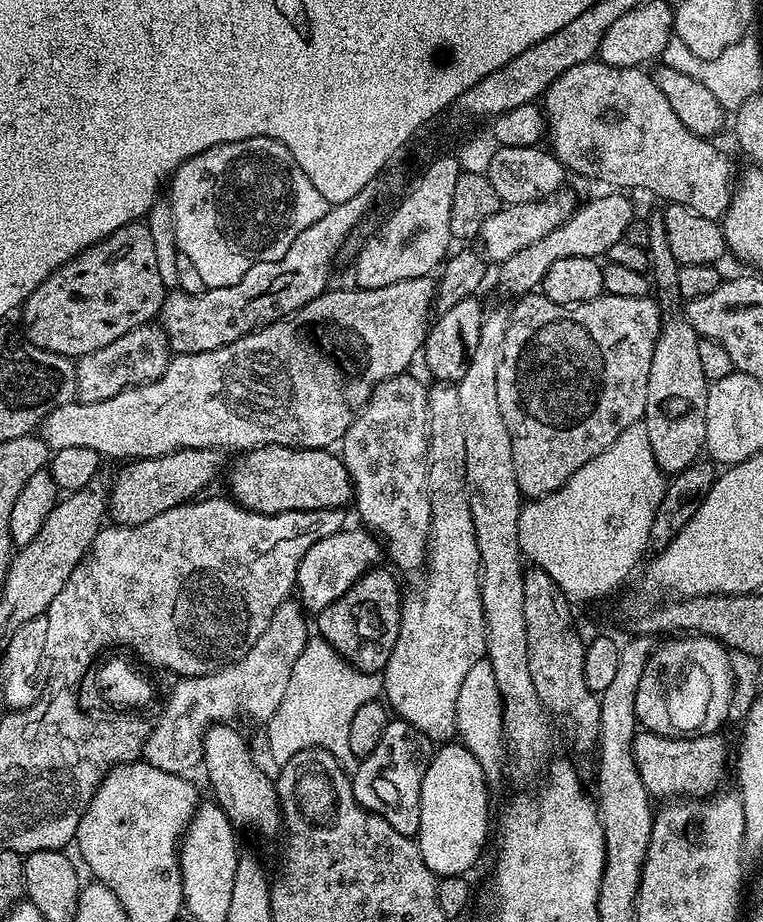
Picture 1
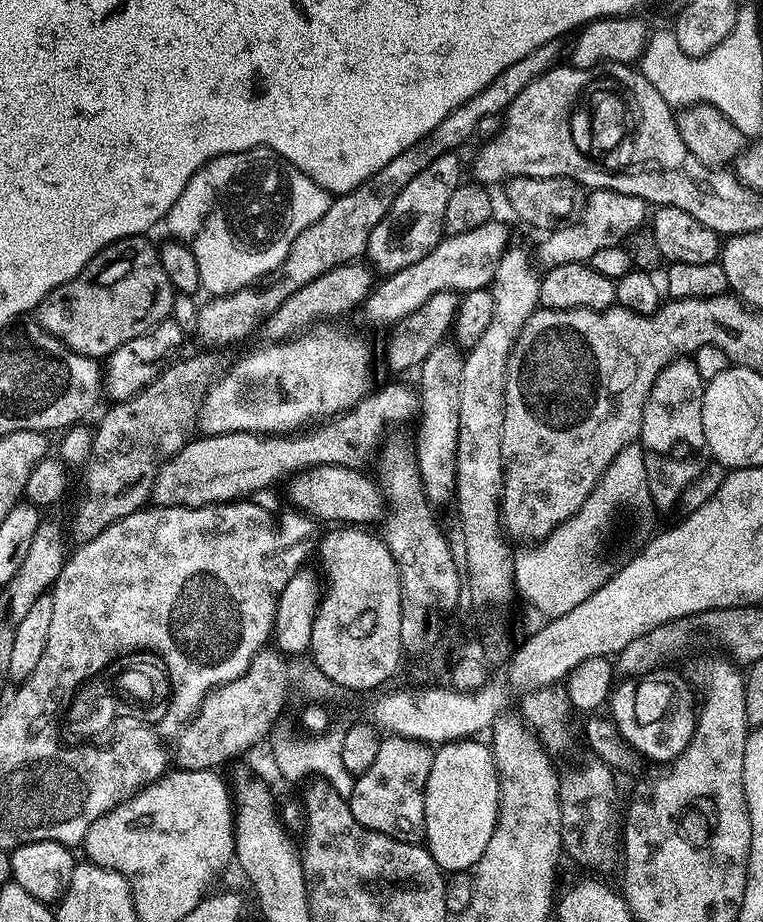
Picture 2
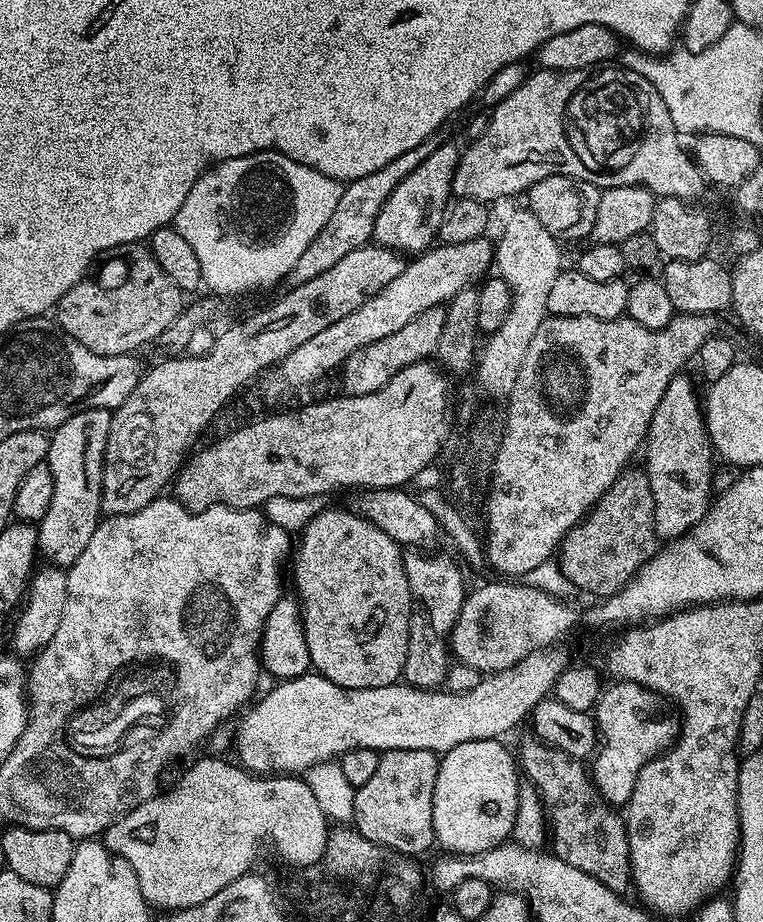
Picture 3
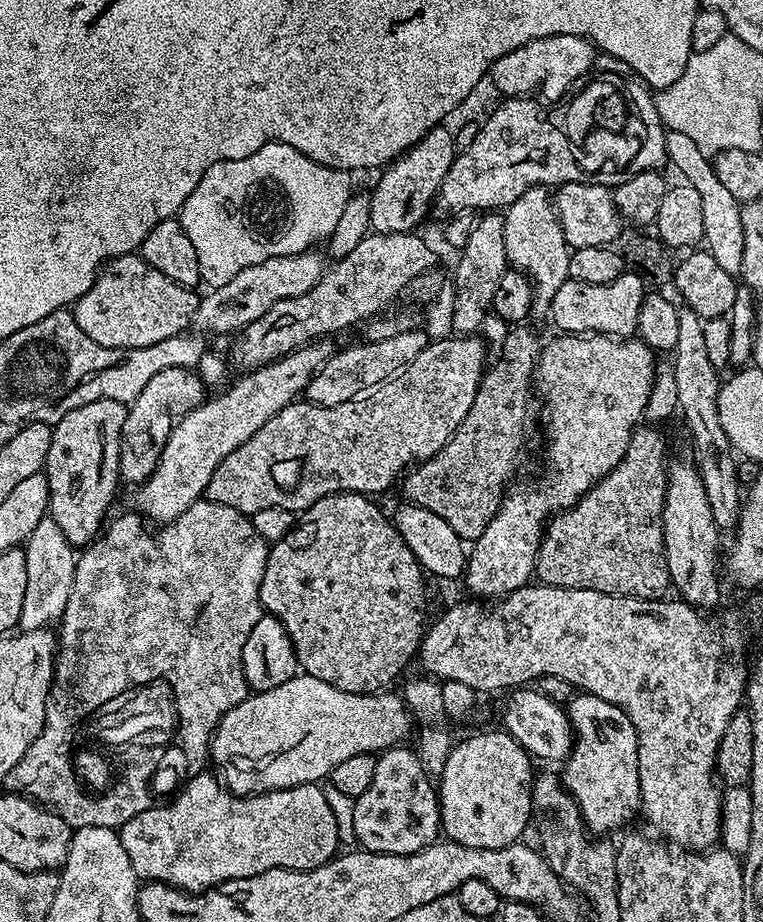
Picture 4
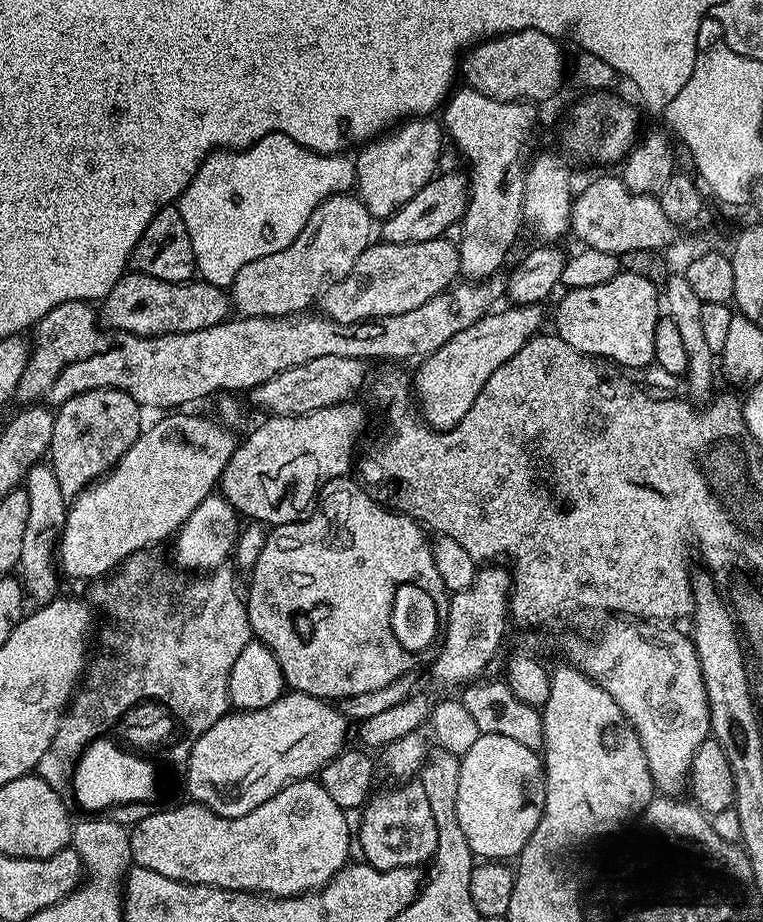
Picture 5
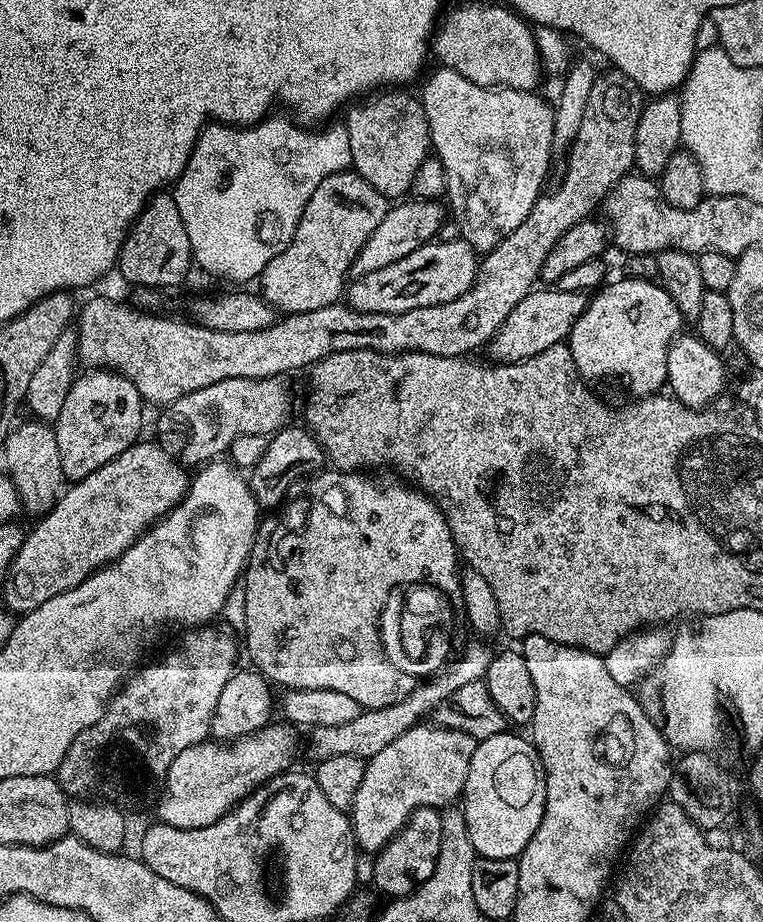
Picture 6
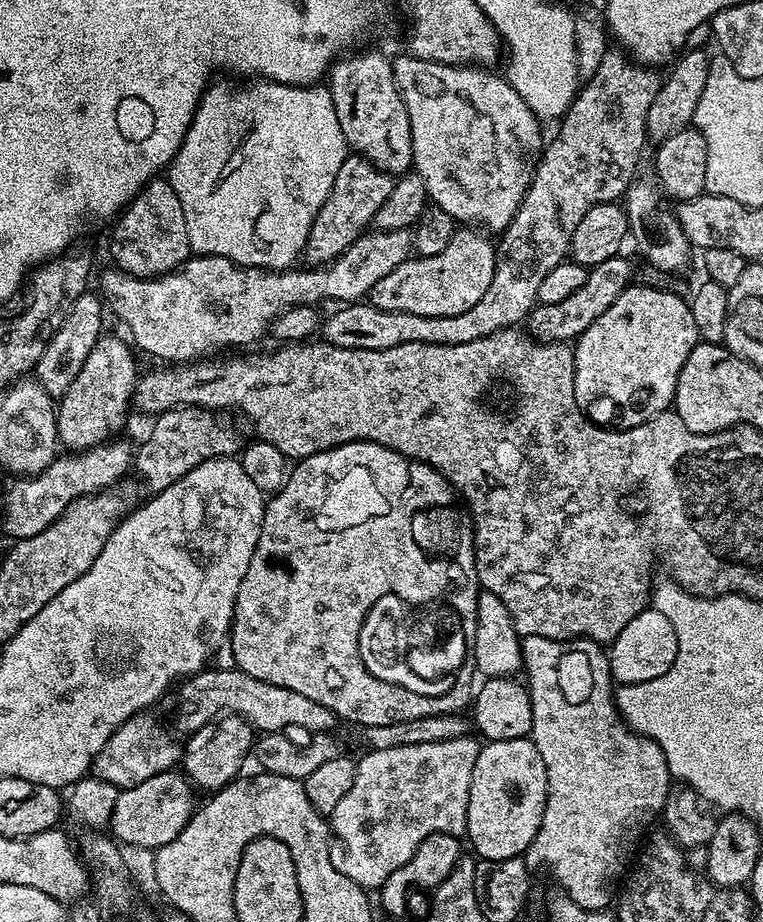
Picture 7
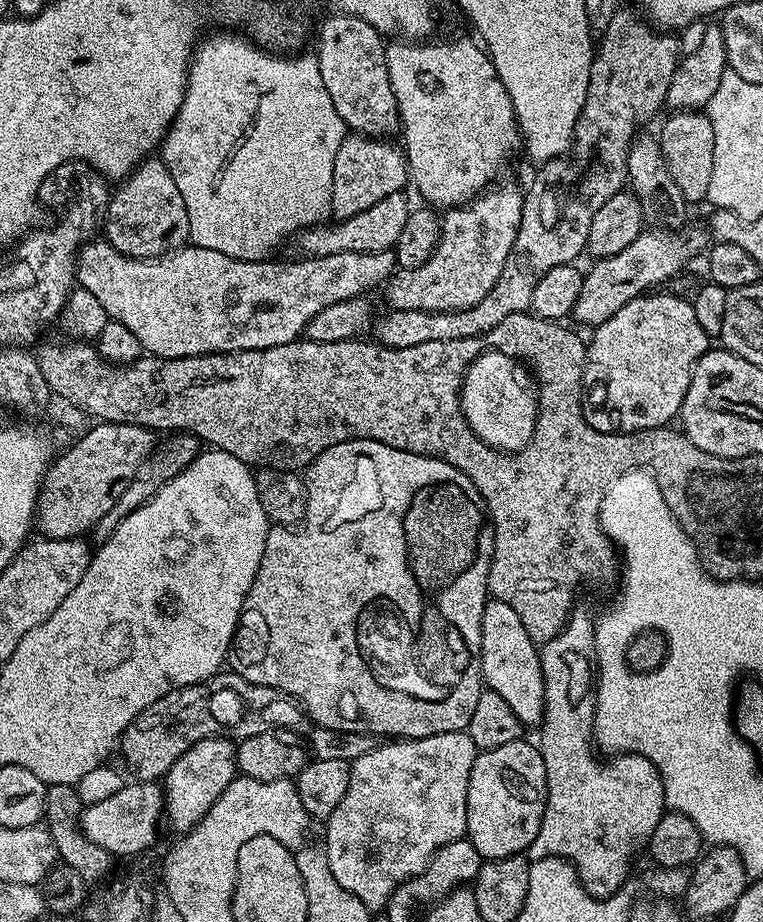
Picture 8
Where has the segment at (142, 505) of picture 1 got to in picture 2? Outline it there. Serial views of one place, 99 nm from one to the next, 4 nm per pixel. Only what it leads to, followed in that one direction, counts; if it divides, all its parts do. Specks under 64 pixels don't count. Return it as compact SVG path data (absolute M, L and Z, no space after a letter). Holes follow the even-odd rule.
M388 384L381 392L375 392L347 412L323 423L321 429L312 434L227 432L217 436L197 435L197 440L185 442L158 470L151 503L161 508L201 508L207 504L240 502L255 497L252 496L255 492L280 479L283 481L293 472L315 464L360 468L367 462L368 455L381 447L384 427L394 420L413 417L418 410L417 393L404 384Z

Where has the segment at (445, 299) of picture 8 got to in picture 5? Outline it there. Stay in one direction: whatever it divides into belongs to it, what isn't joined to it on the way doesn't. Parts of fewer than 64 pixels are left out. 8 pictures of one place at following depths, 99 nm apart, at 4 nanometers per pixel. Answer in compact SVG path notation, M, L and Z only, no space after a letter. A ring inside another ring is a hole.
M445 238L409 244L373 242L358 258L358 262L354 262L354 270L350 270L346 278L334 282L324 291L318 301L318 308L323 315L330 317L334 322L362 322L383 316L406 314L406 310L414 310L417 306L430 302L430 298L447 292L457 283L460 275L459 247Z

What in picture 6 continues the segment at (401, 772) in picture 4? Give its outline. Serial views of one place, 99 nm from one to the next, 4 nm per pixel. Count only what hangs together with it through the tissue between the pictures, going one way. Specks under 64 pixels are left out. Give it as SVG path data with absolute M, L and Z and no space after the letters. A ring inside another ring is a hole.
M419 808L413 816L404 823L404 829L392 837L392 841L380 852L375 853L372 860L371 883L376 884L380 892L385 892L388 898L403 898L409 896L415 888L418 888L430 874L434 874L434 866L438 866L438 852L442 850L442 818L435 808Z

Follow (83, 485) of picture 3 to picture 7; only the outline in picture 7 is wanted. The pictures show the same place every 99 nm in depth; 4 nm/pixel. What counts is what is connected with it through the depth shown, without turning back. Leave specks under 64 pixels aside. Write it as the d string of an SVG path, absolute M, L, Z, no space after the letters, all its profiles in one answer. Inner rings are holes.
M101 335L94 350L90 350L90 358L82 362L82 370L78 370L74 382L70 382L70 386L58 400L58 438L61 445L72 454L107 444L117 434L123 433L120 431L128 420L128 407L131 409L134 404L138 379L137 353L127 339L119 340L116 336L108 335Z

